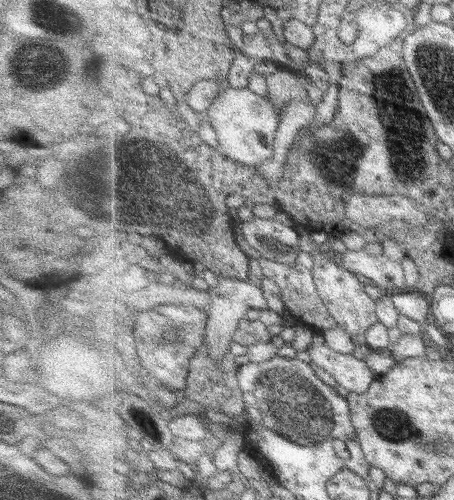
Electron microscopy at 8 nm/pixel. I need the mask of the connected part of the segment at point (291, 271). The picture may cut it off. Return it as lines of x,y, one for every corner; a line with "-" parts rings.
261,256
258,260
264,275
274,280
280,287
285,308
287,308
288,312
297,322
307,324
315,331
322,330
323,332
328,329
336,329
339,326
338,320
330,313
319,295
316,277
312,273
312,269
306,268
300,262
288,265
272,261
264,256

